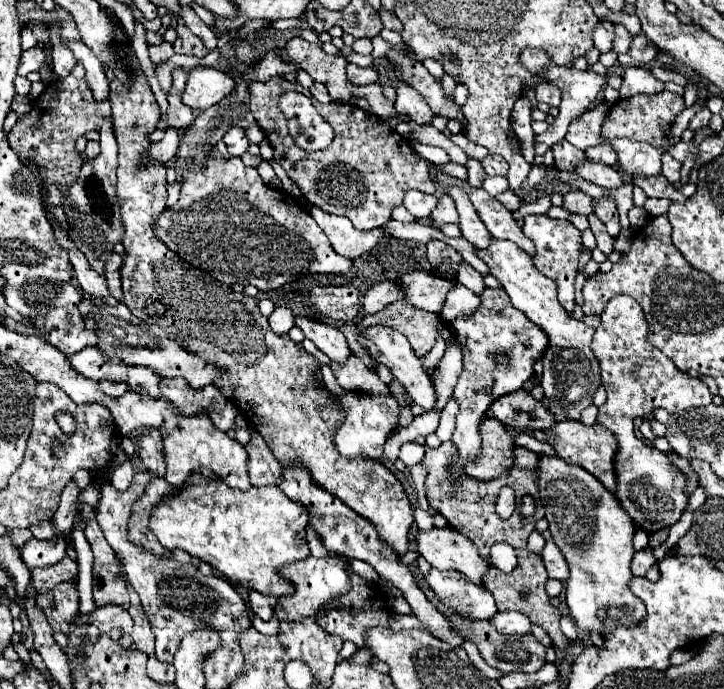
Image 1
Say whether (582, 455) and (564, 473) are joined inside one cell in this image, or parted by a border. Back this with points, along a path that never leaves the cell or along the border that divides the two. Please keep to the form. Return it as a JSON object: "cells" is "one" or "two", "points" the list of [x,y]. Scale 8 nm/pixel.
{"cells":"two","points":[[556,455],[566,460],[568,464],[581,466],[590,474],[593,474],[610,492],[614,493]]}

